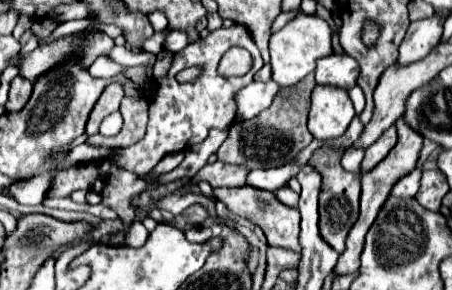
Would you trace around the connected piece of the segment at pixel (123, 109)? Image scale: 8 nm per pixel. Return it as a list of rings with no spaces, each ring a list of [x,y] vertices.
[[[144,95],[136,97],[124,97],[120,105],[120,113],[124,119],[124,125],[116,137],[88,137],[86,143],[94,147],[110,147],[110,149],[122,149],[138,143],[142,135],[146,133],[148,123],[148,103]]]

